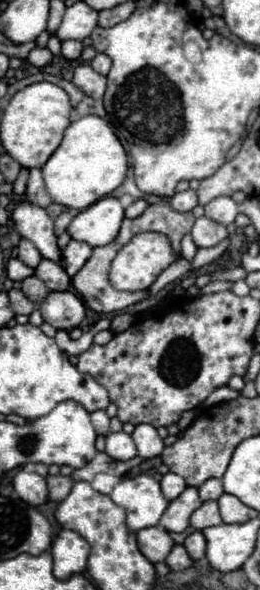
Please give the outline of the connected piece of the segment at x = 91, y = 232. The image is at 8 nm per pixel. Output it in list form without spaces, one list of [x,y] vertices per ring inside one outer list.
[[[115,196],[101,198],[99,202],[91,204],[87,210],[79,212],[67,232],[73,240],[87,242],[89,246],[105,246],[115,240],[119,234],[121,222],[125,218],[125,208]]]

